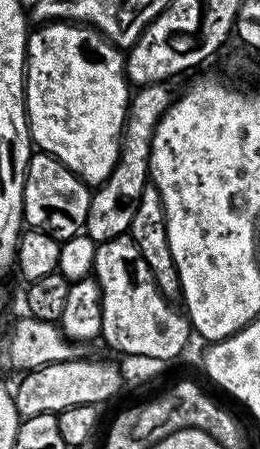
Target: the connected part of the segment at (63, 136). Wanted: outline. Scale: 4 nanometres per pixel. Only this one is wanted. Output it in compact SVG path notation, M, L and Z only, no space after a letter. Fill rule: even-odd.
M75 21L46 22L36 27L38 30L28 35L25 44L25 117L29 120L29 137L38 151L58 158L71 172L80 177L85 175L85 92L131 92L131 83L125 76L125 54L114 46L105 35Z

